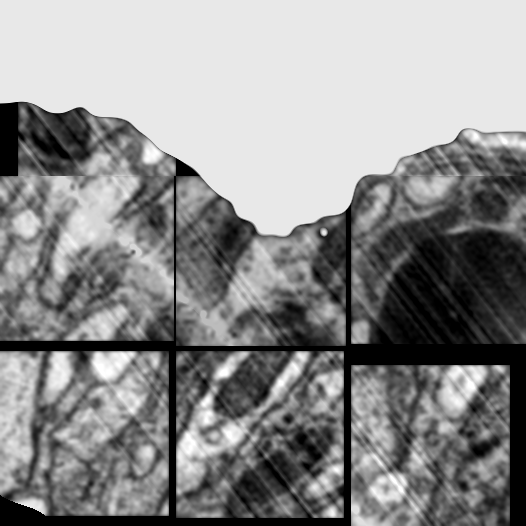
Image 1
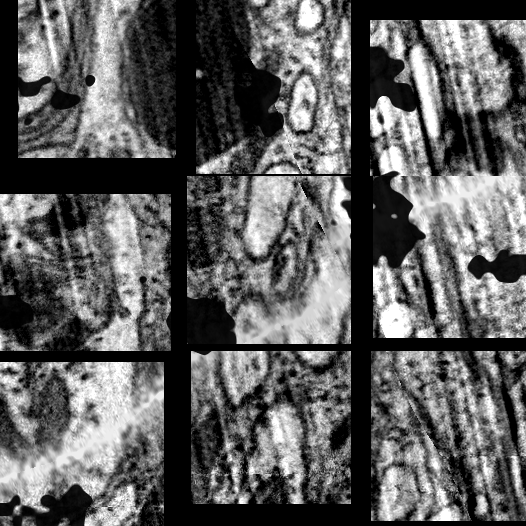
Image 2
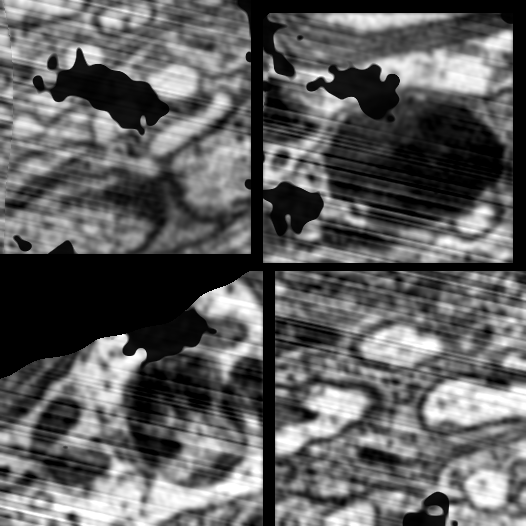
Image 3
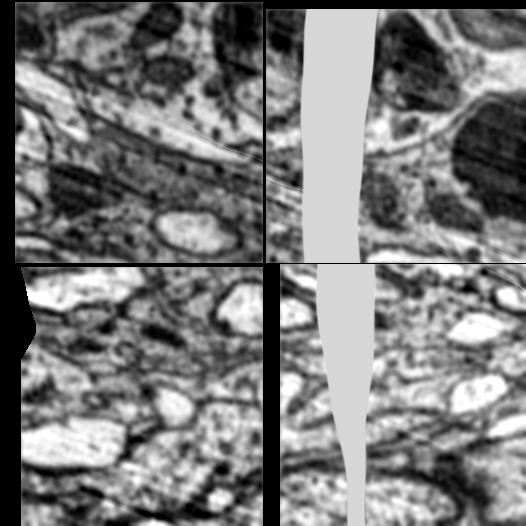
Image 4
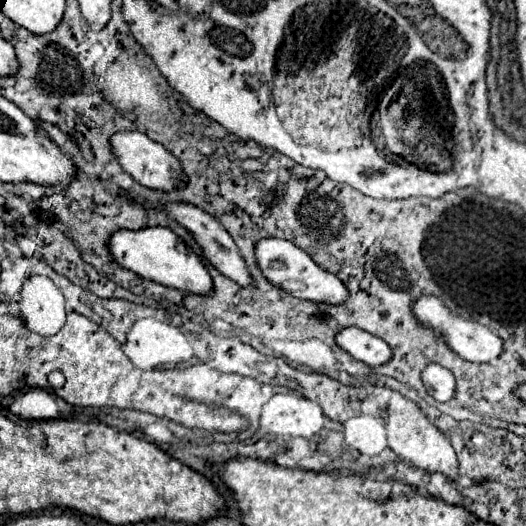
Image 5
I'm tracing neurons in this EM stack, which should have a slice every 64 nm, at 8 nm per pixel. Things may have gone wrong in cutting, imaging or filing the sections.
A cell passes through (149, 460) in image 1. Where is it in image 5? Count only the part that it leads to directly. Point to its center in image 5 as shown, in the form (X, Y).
(440, 384)

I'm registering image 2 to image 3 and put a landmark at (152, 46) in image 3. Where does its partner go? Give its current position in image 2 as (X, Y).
(342, 95)

